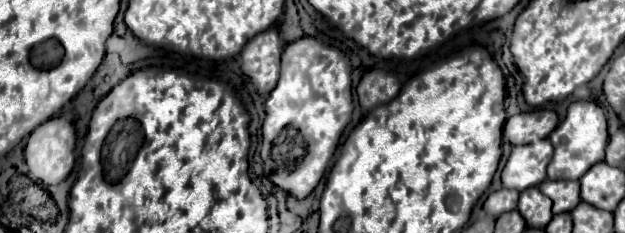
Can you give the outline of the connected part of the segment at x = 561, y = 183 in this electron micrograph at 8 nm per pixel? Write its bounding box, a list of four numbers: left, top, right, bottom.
[540,180,580,214]

